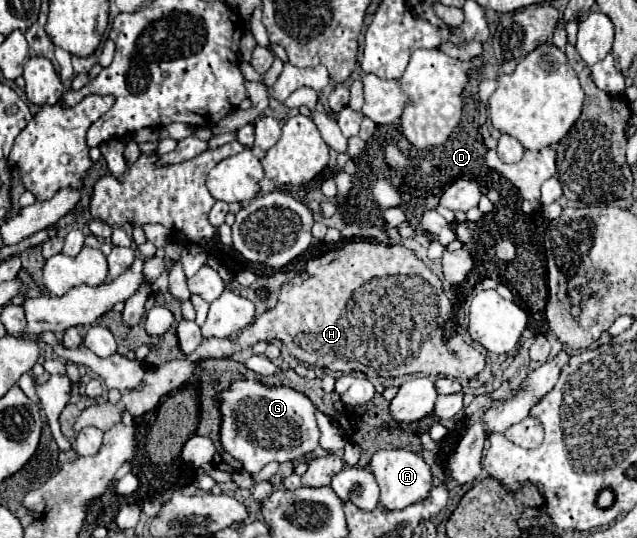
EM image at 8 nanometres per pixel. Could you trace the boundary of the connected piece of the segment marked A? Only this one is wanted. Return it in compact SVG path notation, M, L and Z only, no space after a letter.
M393 448L393 450L379 450L371 464L369 464L371 472L377 478L377 484L381 488L381 498L379 502L387 508L387 510L403 510L411 504L417 504L421 500L425 500L433 488L433 474L431 474L431 466L415 452L405 450L405 448Z

